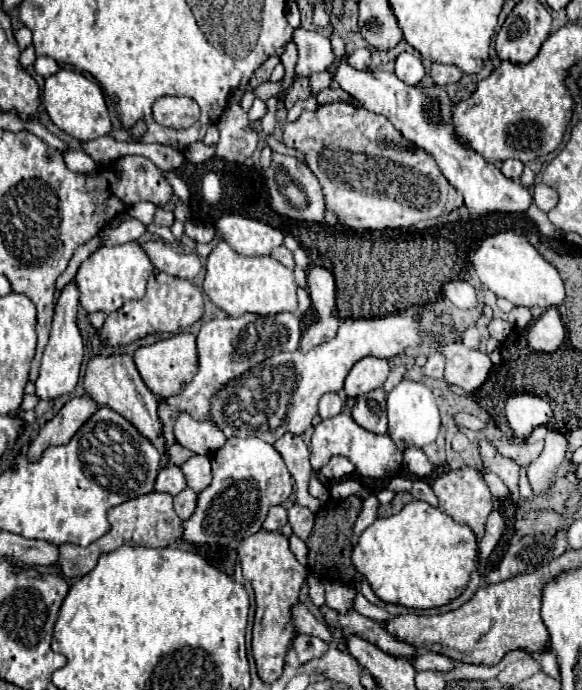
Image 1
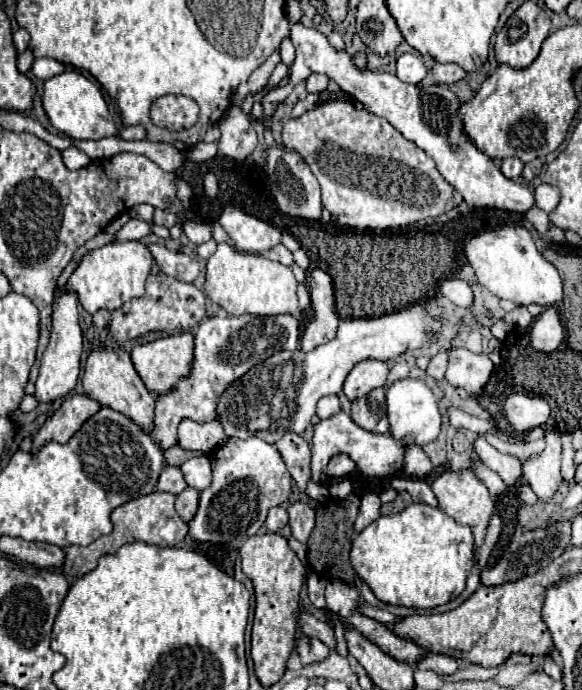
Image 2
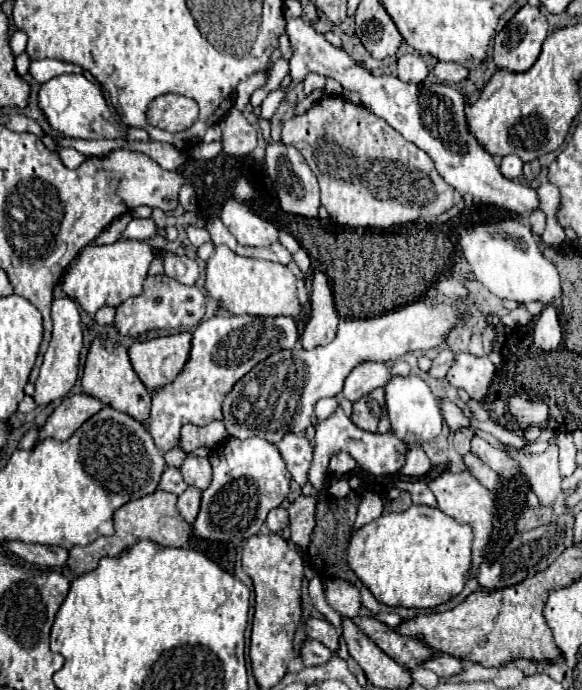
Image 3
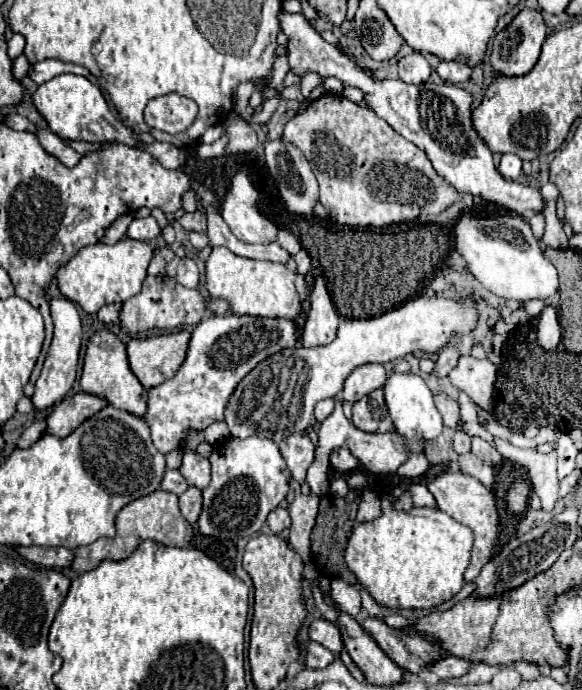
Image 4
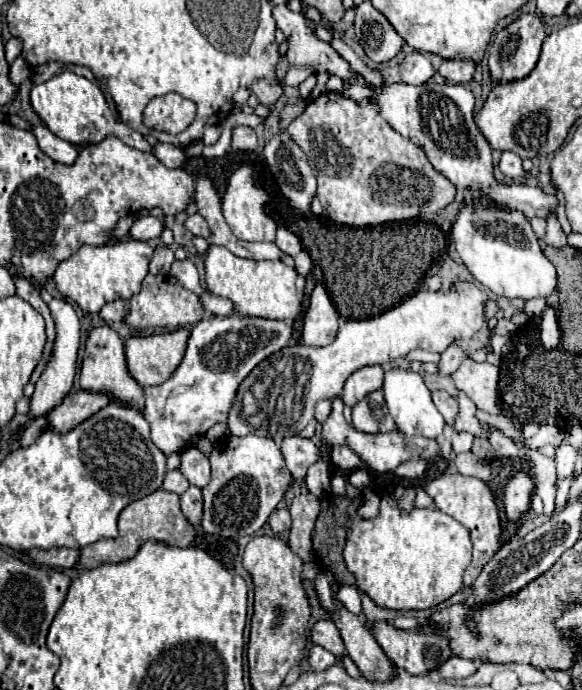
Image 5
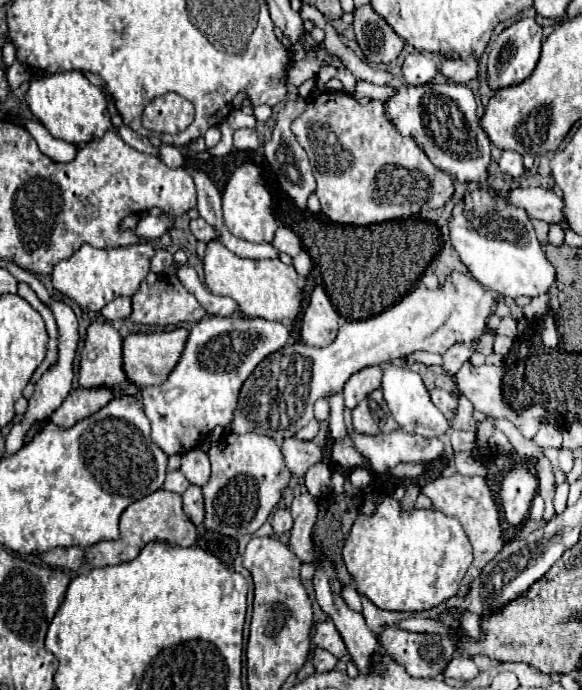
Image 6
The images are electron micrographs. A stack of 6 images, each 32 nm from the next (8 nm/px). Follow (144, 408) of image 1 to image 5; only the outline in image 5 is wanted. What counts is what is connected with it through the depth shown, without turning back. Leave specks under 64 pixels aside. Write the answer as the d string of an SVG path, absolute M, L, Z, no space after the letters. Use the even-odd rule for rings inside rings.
M110 326L92 328L92 332L86 340L86 350L84 350L84 358L82 358L80 386L82 386L82 390L88 390L88 392L104 392L110 396L112 402L116 402L120 406L136 408L138 412L144 410L144 390L136 380L132 380L126 360L124 360L124 342Z

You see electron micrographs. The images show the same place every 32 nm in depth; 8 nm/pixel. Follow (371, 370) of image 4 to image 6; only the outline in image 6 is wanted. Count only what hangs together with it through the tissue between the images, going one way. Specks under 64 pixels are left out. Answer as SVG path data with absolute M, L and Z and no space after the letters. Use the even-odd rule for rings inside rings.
M368 366L368 368L362 368L360 372L352 374L342 390L346 408L354 408L370 392L380 388L380 384L382 384L382 368L380 366Z

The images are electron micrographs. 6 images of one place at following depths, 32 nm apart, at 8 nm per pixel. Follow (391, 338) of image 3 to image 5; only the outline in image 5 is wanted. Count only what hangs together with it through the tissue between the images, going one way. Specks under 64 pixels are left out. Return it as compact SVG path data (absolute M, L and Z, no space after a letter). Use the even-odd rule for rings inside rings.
M460 282L450 292L418 290L400 306L386 310L380 316L366 320L342 320L338 336L332 344L322 348L288 346L262 360L240 384L234 404L228 412L228 428L234 436L268 436L276 444L286 436L294 436L306 428L314 418L314 404L322 398L334 398L342 392L344 380L362 366L388 364L408 352L422 348L430 352L444 352L452 340L472 338L484 318L484 302L488 296L468 284Z

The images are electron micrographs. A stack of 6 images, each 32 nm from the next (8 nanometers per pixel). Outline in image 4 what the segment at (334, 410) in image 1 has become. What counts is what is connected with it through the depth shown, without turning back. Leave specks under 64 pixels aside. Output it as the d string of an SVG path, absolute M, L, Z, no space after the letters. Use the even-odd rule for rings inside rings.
M334 398L320 400L320 402L316 404L316 420L318 420L318 422L326 420L326 418L334 412L334 404L336 404L336 400L334 400Z

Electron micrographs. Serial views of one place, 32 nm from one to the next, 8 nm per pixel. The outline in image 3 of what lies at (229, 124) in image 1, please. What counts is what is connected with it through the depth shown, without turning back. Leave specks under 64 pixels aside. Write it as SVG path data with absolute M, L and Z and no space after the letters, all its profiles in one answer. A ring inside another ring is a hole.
M230 108L228 116L220 122L222 152L228 156L248 156L256 148L256 130L238 108Z

